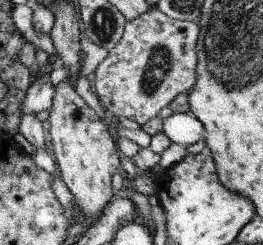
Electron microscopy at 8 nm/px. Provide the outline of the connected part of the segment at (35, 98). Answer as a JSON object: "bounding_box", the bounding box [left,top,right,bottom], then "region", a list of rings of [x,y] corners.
{"bounding_box":[22,49,60,115],"region":[[[49,49],[48,61],[44,64],[44,67],[41,67],[38,71],[32,69],[34,75],[22,102],[22,114],[36,115],[41,110],[49,110],[51,108],[54,87],[49,79],[50,72],[53,68],[60,65],[59,55],[57,52],[54,55],[52,53]]]}

